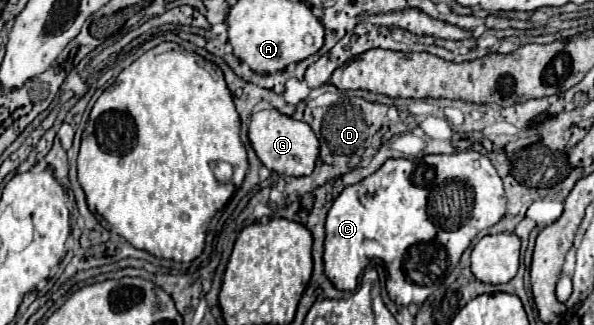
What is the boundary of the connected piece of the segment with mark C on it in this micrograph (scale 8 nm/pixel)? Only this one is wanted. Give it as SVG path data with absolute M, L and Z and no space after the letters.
M456 152L456 154L428 154L420 160L406 160L406 158L398 158L398 160L386 160L382 164L380 170L376 170L372 176L364 178L362 182L354 184L354 186L348 186L342 190L342 194L334 200L330 212L328 212L328 218L326 218L326 242L324 242L324 264L326 264L326 276L332 280L332 284L338 288L338 290L354 290L356 284L358 284L358 276L362 274L362 268L366 268L368 264L384 264L386 270L388 270L388 280L386 280L386 290L388 290L388 296L398 304L398 306L408 306L408 304L422 304L438 286L440 282L446 278L446 274L456 268L456 264L460 262L460 256L462 252L470 246L472 238L480 232L480 230L486 230L494 224L498 224L502 220L506 212L506 196L504 196L504 186L502 186L502 180L496 172L496 168L492 166L492 162L480 154L480 152Z

